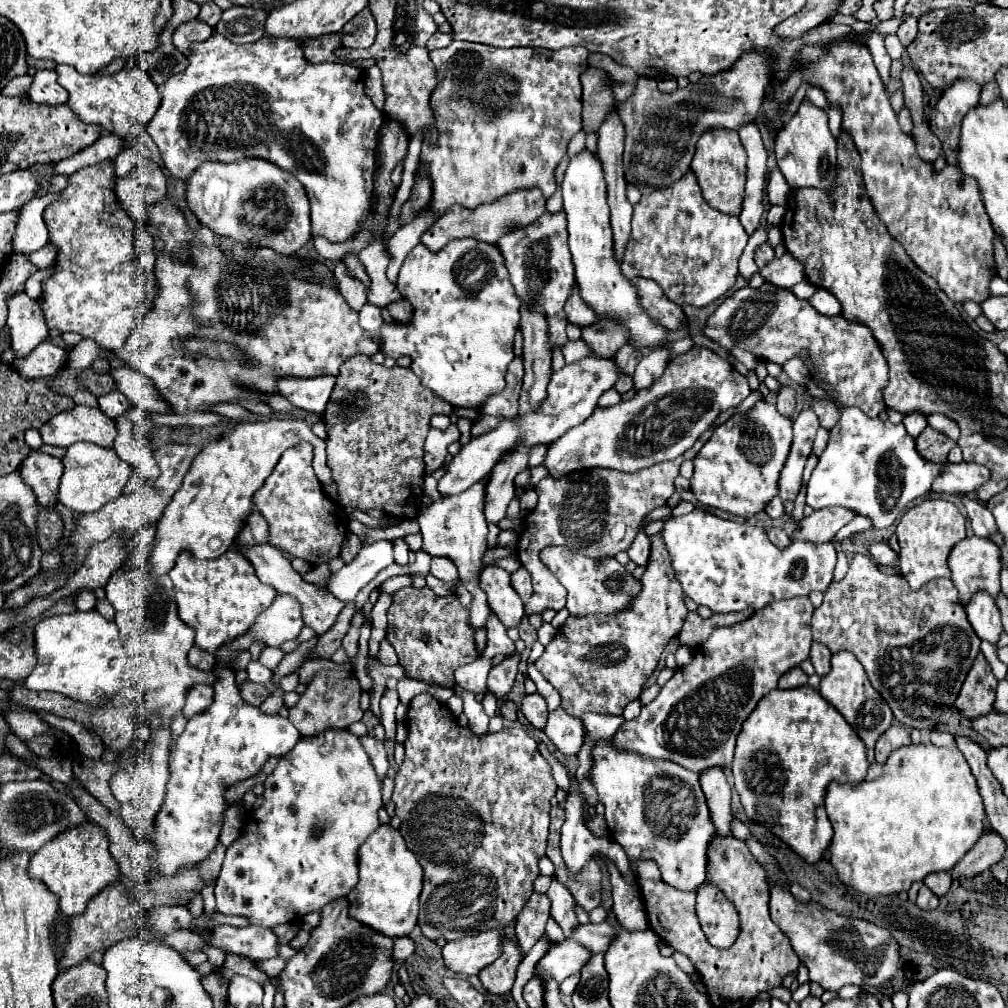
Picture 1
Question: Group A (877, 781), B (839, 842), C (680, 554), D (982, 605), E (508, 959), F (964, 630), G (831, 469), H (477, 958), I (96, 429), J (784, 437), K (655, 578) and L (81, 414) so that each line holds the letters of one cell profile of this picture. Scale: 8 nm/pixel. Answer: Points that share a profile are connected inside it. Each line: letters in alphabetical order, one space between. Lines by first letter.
A B
C
D
E
F
G
H
I L
J
K

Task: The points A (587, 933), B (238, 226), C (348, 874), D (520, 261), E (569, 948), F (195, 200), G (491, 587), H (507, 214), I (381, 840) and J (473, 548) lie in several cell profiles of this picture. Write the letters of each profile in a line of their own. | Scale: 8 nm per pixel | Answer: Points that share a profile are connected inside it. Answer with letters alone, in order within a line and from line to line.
A
B F
C
D
E
G
H
I
J

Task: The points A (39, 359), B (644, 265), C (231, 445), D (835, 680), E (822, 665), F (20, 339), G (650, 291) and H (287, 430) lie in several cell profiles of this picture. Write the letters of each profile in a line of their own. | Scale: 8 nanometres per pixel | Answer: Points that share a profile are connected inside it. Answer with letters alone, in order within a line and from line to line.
A
B
C H
D
E
F
G

